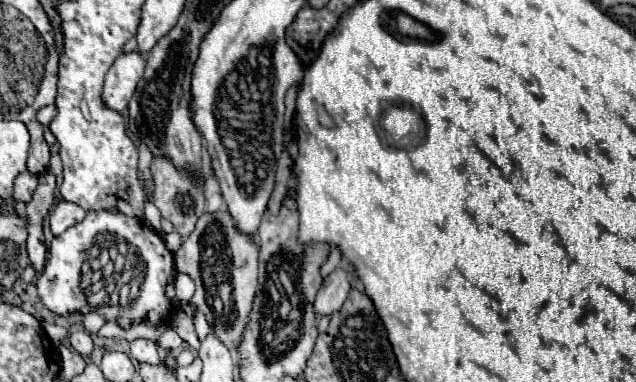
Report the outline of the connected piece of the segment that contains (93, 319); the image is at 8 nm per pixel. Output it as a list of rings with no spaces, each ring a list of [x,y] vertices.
[[[90,312],[83,319],[83,326],[90,334],[97,333],[104,324],[103,317],[97,312]]]

